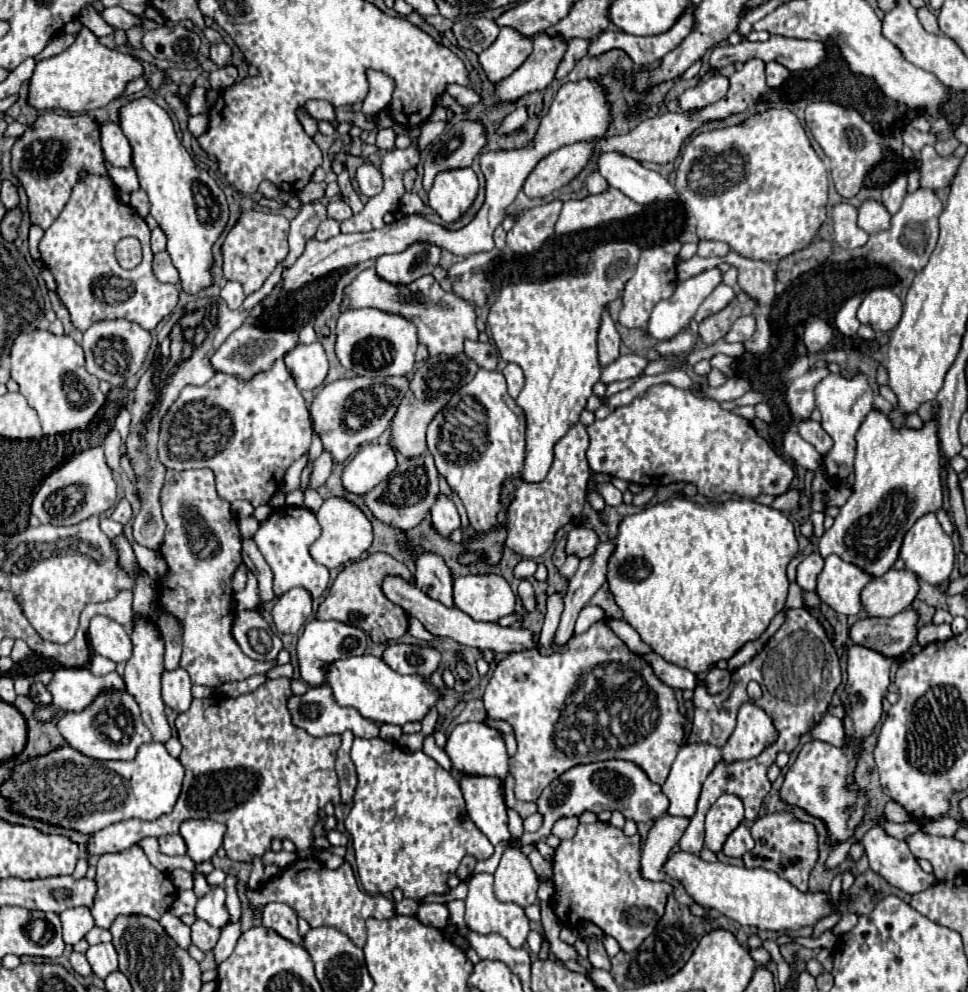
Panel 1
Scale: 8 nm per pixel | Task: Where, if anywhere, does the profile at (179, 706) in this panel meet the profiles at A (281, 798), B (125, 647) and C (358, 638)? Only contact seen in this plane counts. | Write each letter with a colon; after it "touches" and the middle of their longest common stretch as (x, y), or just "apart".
A: touches (188, 708)
B: apart
C: apart

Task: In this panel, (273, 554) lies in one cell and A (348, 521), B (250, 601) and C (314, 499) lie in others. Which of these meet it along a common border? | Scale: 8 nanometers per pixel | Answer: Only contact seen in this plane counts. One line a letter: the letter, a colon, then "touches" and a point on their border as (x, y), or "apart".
A: touches (315, 540)
B: apart
C: touches (309, 509)

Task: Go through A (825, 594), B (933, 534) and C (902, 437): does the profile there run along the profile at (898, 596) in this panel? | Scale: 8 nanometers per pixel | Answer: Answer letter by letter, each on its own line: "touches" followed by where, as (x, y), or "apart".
A: touches (860, 594)
B: touches (912, 572)
C: touches (883, 575)

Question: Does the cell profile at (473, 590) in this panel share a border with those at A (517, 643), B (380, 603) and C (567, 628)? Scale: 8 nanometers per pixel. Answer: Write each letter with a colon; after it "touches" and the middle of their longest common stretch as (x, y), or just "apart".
A: touches (472, 618)
B: apart
C: apart

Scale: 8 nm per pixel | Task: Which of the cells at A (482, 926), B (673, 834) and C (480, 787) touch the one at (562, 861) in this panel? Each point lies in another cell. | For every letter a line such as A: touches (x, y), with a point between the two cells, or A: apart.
A: apart
B: touches (640, 870)
C: apart

